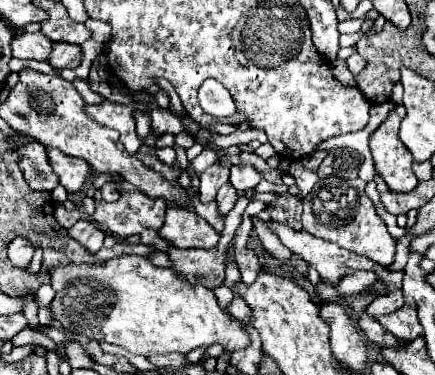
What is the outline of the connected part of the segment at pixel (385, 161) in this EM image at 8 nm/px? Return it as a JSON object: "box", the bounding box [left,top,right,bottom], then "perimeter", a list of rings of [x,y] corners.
{"box":[369,104,419,192],"perimeter":[[[399,104],[369,140],[375,168],[391,192],[411,192],[419,184],[413,172],[413,156],[399,140],[399,124],[403,118],[405,106]]]}

